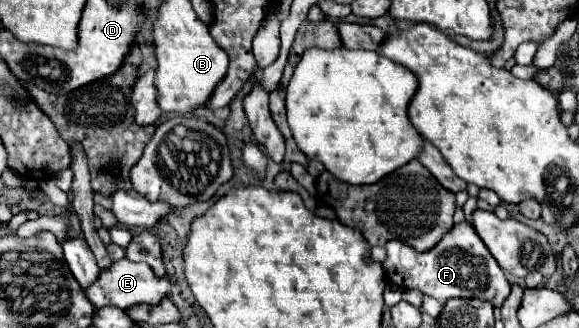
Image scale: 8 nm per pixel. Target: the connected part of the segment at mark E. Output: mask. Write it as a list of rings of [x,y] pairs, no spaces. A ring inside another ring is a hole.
[[[120,259],[116,263],[112,263],[110,267],[102,269],[96,283],[92,283],[88,289],[84,289],[86,299],[94,305],[94,307],[104,307],[104,305],[114,305],[120,309],[128,309],[132,305],[138,303],[160,303],[162,297],[166,297],[170,293],[170,283],[166,277],[158,279],[154,275],[154,271],[146,265],[146,263],[134,263],[128,259]]]

